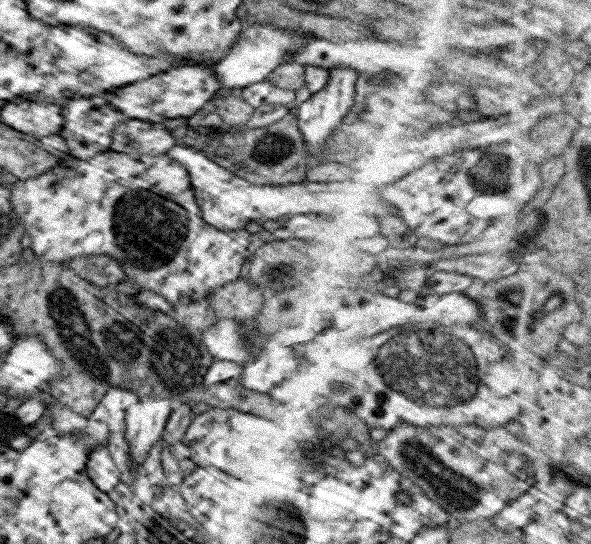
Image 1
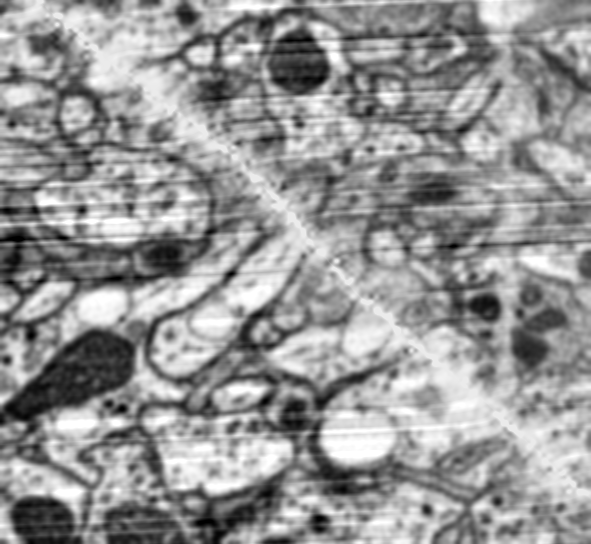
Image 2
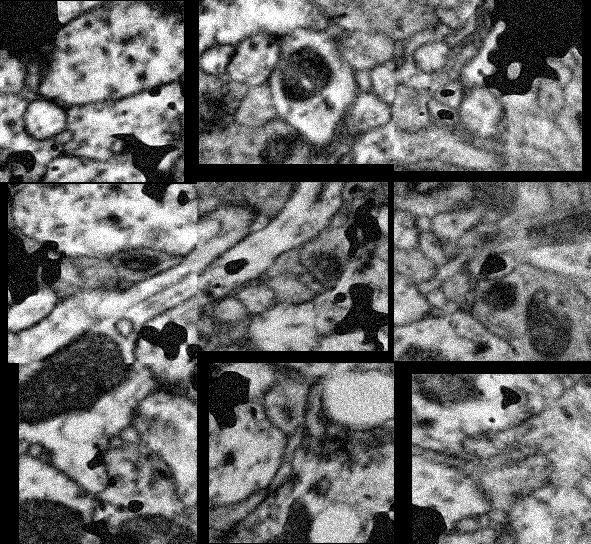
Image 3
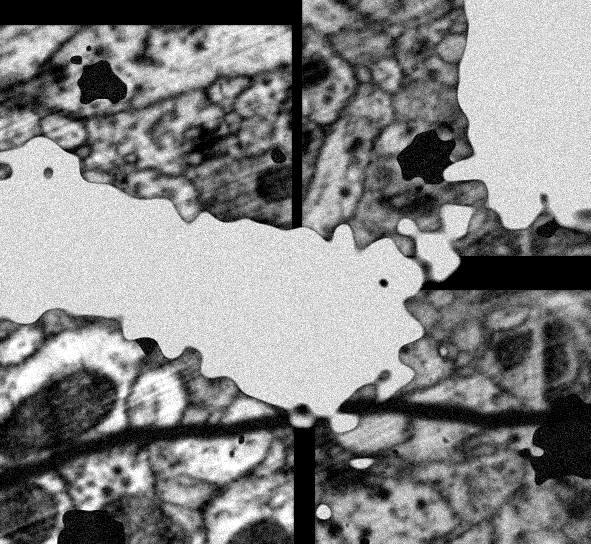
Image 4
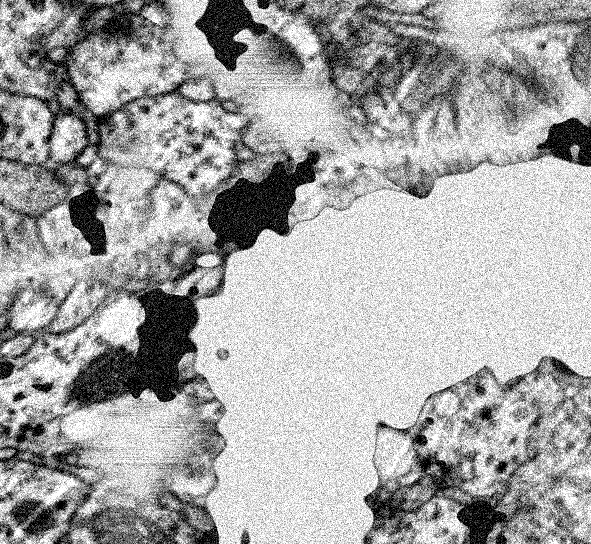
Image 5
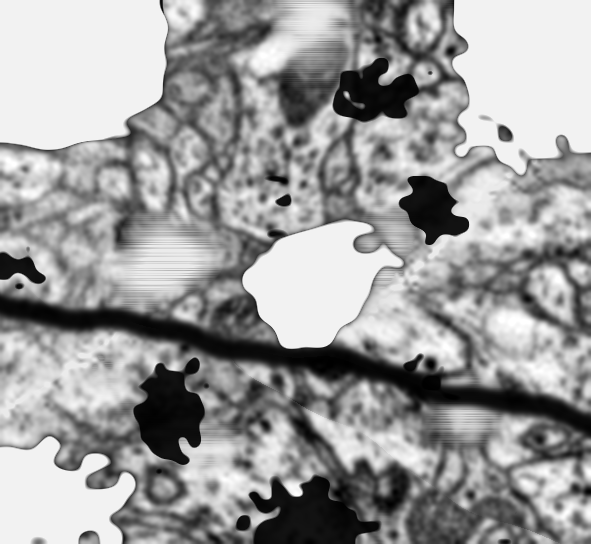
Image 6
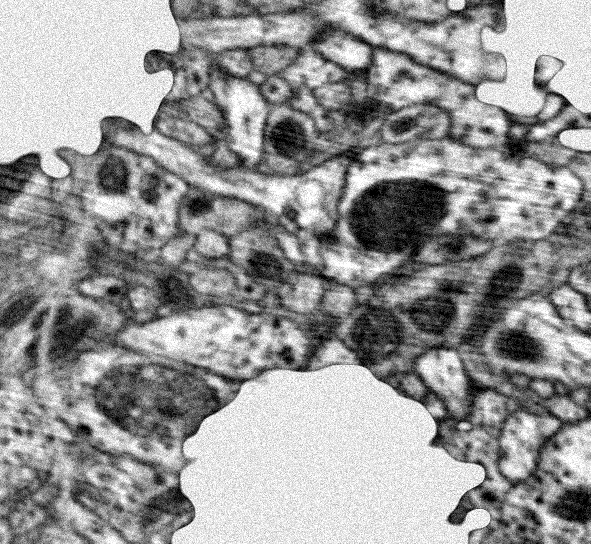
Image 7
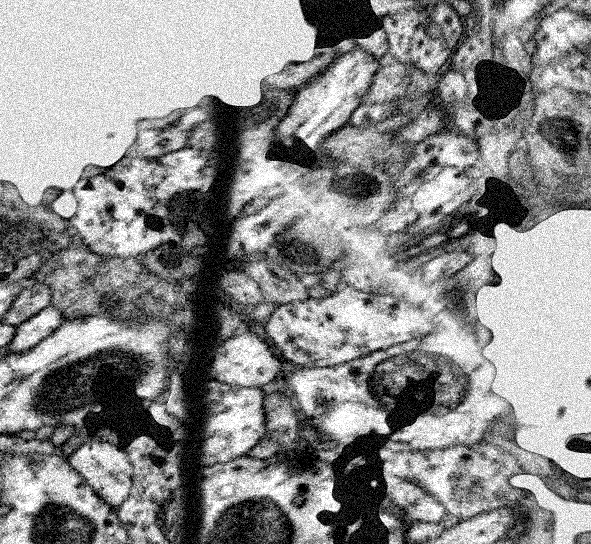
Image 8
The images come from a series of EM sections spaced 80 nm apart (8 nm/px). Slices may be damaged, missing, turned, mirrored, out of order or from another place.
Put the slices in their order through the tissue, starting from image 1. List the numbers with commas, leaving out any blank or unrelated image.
1, 7, 8, 4, 3, 2, 5, 6

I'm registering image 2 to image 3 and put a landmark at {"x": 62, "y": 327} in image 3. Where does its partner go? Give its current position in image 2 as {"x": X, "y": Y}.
{"x": 70, "y": 325}

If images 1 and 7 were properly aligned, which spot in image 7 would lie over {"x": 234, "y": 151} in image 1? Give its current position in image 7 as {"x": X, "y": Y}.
{"x": 320, "y": 138}

